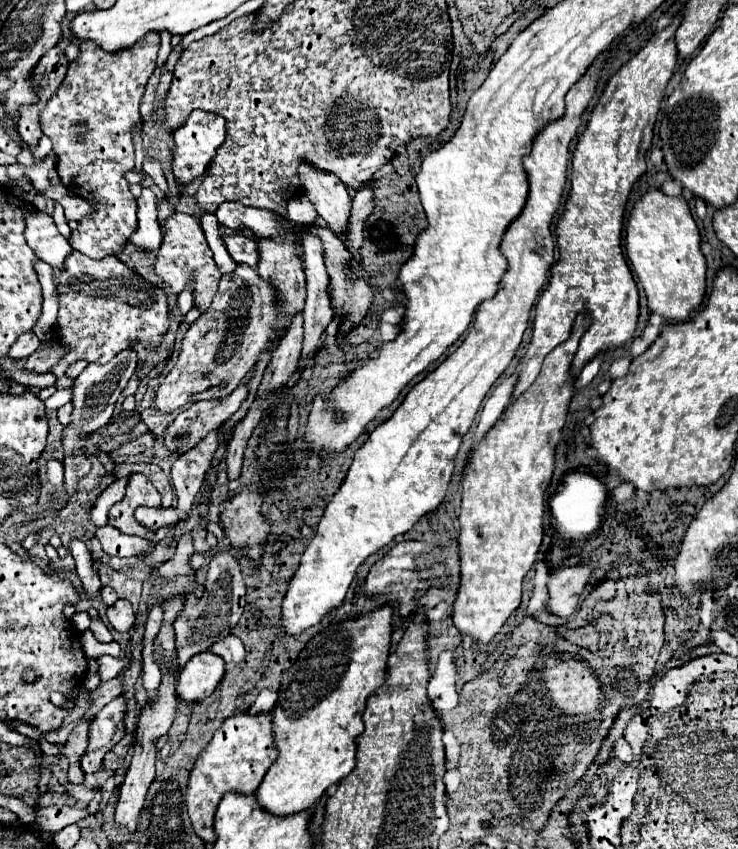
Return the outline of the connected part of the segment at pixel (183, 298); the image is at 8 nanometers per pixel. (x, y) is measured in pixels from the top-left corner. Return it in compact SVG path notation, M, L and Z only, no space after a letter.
M191 275L191 283L179 293L179 301L177 301L177 303L179 303L179 309L181 309L183 313L187 313L189 309L193 309L193 305L195 305L195 303L193 303L193 279L195 279L195 277Z

